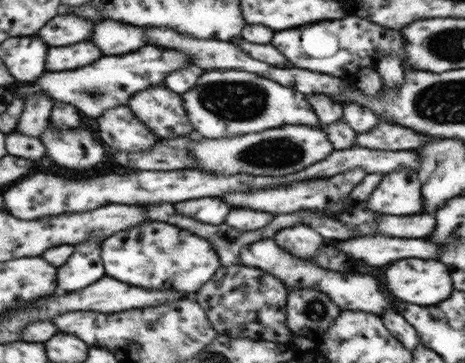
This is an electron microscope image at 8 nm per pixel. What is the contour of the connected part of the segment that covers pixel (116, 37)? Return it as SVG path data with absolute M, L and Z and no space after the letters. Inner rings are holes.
M102 21L96 25L92 41L104 55L122 55L144 47L144 29L120 21Z

